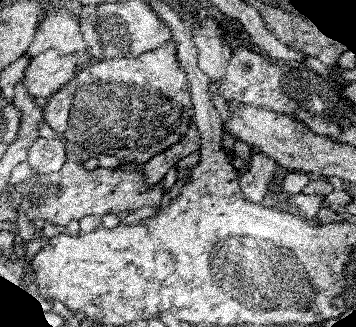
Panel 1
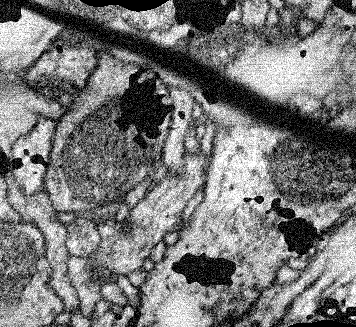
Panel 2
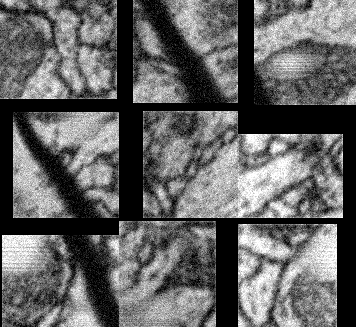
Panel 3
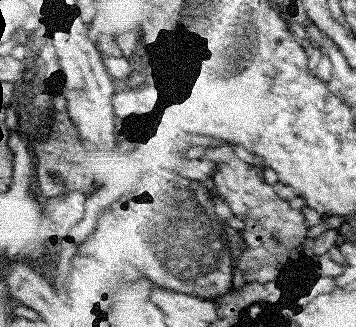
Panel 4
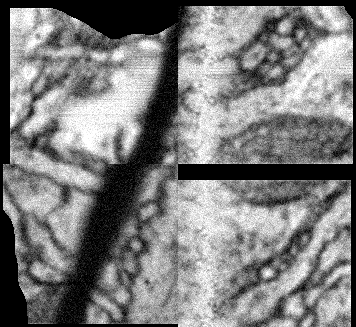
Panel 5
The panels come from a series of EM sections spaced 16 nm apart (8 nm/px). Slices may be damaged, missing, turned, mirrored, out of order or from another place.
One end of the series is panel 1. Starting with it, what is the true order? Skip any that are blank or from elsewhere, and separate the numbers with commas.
1, 4, 2, 3, 5

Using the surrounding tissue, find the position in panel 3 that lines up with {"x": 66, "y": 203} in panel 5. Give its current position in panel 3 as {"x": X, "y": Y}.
{"x": 255, "y": 273}

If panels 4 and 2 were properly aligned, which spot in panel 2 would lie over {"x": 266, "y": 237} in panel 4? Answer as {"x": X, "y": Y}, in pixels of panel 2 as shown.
{"x": 111, "y": 242}

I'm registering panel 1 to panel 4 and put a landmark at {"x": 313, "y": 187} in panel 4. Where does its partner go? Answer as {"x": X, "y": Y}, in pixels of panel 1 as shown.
{"x": 75, "y": 248}

